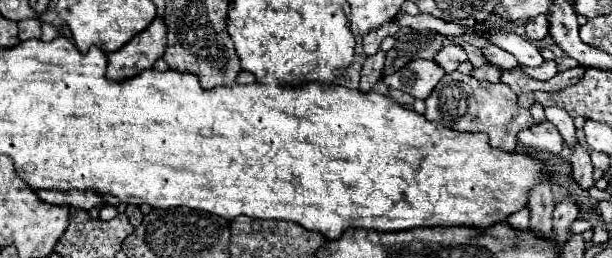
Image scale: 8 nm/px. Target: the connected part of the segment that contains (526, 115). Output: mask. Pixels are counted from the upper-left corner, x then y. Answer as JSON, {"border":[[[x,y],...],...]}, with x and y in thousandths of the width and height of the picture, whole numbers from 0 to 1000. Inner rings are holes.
{"border":[[[740,275],[714,322],[704,368],[694,384],[694,453],[701,469],[721,477],[730,500],[757,508],[757,516],[796,516],[806,570],[842,593],[845,578],[845,516],[874,484],[864,422],[848,415],[845,368],[825,322],[796,322],[783,314],[770,291],[757,291]]]}

